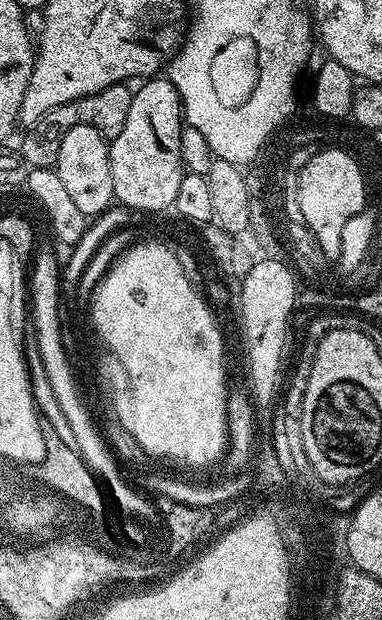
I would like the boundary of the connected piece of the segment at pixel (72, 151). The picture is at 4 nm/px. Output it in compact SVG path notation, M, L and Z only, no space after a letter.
M79 124L74 126L74 130L67 132L58 146L54 170L58 178L62 178L62 186L70 194L70 199L78 205L78 210L82 210L86 218L99 216L101 212L113 206L116 198L114 178L110 174L108 145L109 141L99 128Z

